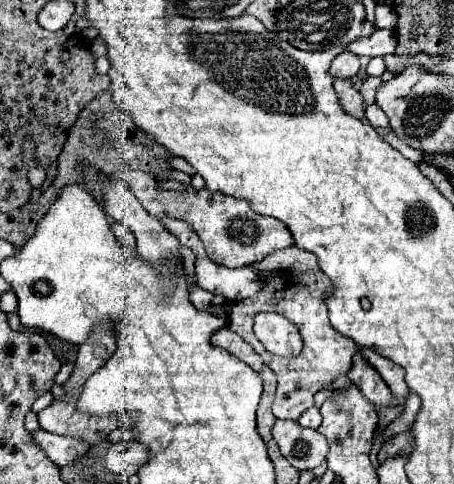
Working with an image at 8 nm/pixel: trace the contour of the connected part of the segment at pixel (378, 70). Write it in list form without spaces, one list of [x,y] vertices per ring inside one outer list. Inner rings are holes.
[[[374,56],[366,68],[368,76],[382,76],[386,72],[386,64],[384,64],[384,58],[382,56]]]

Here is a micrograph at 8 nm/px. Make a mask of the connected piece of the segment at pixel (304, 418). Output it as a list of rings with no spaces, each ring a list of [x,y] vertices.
[[[316,406],[308,408],[300,418],[298,418],[298,424],[300,426],[306,426],[306,428],[318,428],[322,422],[322,416],[320,416],[320,410]]]

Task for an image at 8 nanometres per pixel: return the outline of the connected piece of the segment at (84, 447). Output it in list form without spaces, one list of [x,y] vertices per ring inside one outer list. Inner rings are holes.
[[[36,430],[32,432],[32,436],[56,466],[68,466],[80,460],[90,450],[88,442],[72,436],[58,436],[44,430]]]

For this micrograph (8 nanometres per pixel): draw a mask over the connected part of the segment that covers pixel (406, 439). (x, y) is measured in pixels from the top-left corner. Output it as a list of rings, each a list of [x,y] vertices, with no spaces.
[[[402,432],[402,434],[394,436],[392,440],[384,442],[384,446],[378,452],[378,462],[384,462],[386,458],[392,458],[392,456],[398,456],[398,454],[400,456],[408,456],[412,450],[414,450],[412,434],[410,432]]]

